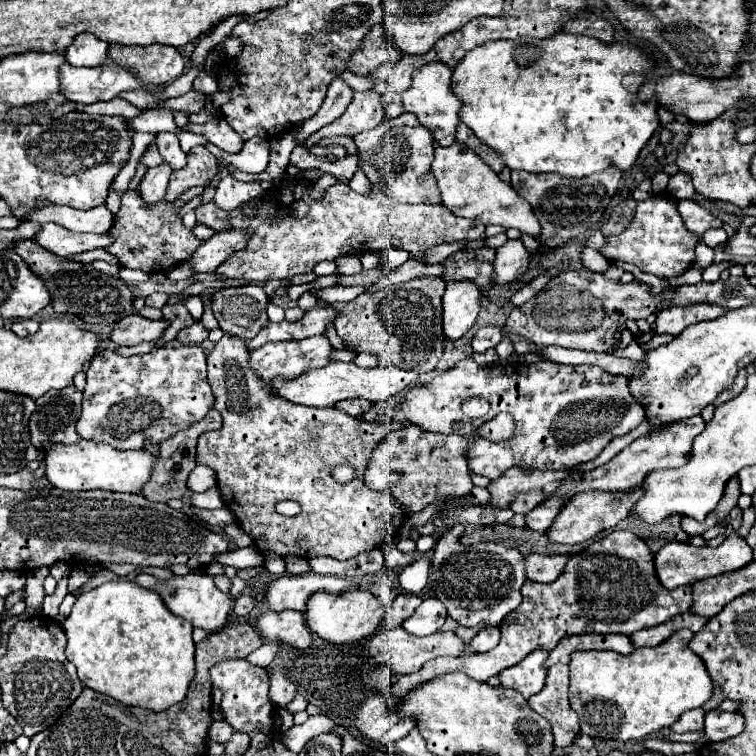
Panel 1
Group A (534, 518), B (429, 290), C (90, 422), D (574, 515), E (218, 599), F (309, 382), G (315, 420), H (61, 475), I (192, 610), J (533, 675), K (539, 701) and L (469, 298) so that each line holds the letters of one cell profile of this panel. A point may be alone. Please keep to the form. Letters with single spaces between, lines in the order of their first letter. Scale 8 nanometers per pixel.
A
B
C
D
E I
F
G
H
J
K
L

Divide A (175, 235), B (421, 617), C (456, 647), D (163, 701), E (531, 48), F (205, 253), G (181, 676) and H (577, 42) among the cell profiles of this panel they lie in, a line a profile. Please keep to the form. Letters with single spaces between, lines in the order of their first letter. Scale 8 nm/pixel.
A
B
C
D G
E H
F

